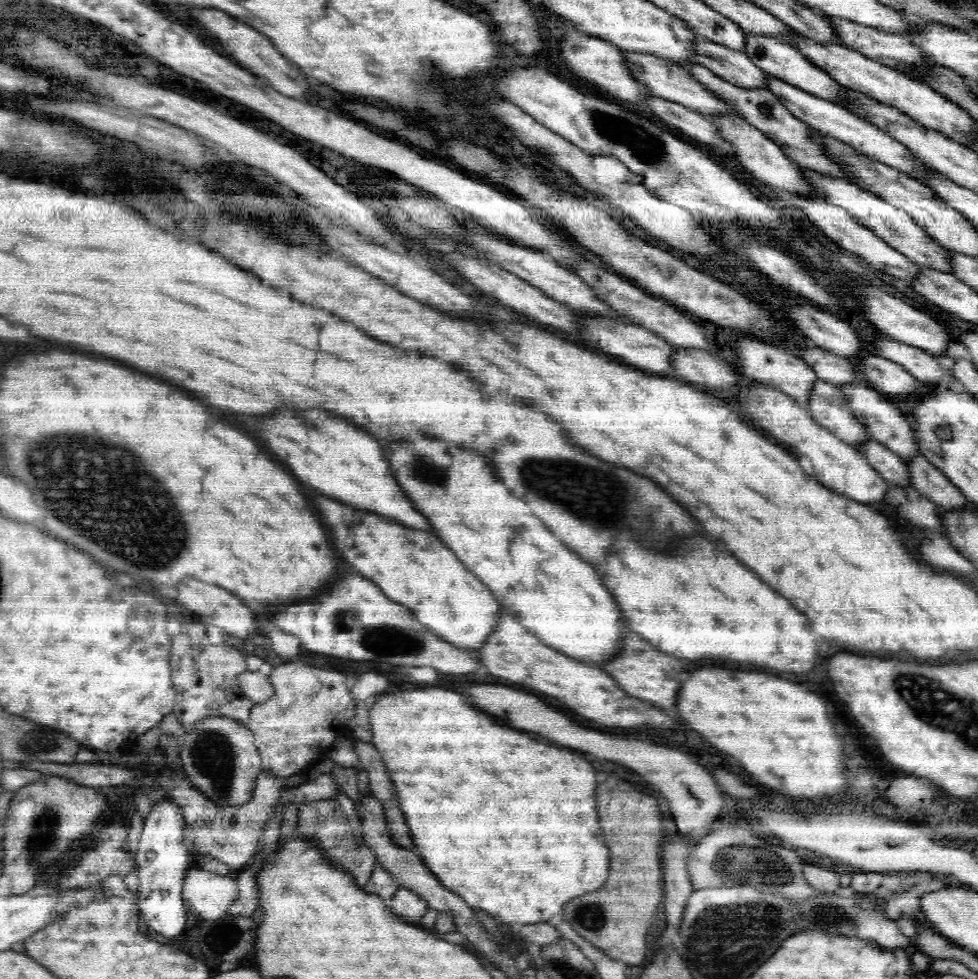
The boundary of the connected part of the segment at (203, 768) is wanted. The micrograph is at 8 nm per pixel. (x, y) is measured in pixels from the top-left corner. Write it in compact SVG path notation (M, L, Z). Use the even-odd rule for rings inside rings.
M208 716L200 720L180 741L180 763L185 779L206 794L218 808L240 806L252 798L256 776L262 773L262 759L252 731L228 717Z

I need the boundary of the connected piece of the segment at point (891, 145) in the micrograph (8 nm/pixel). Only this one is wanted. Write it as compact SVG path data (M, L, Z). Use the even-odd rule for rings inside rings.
M771 75L768 78L766 89L776 95L796 118L804 121L812 129L820 131L820 133L829 134L836 140L842 141L858 150L858 153L888 165L892 169L904 173L910 179L917 180L920 183L927 178L929 173L935 172L934 169L921 162L904 144L897 142L890 134L860 119L858 115L846 111L844 107L838 106L829 100L824 100L819 96L814 96L810 92L804 92L803 89L792 86Z

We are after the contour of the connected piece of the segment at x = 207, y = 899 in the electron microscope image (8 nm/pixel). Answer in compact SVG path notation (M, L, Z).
M200 864L198 867L188 869L183 885L183 899L186 903L188 902L188 906L194 912L198 912L204 920L216 920L228 913L228 908L238 900L238 894L240 894L236 879L204 871Z

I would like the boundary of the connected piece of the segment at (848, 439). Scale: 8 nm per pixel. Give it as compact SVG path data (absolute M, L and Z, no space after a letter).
M822 379L814 382L808 410L820 426L827 428L846 444L857 448L872 440L861 420L852 413L844 393L831 382Z

